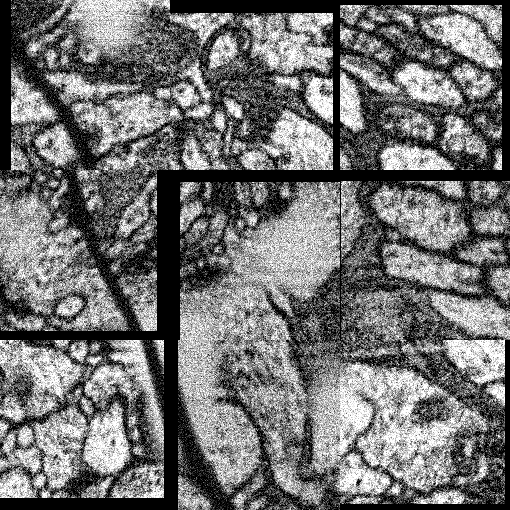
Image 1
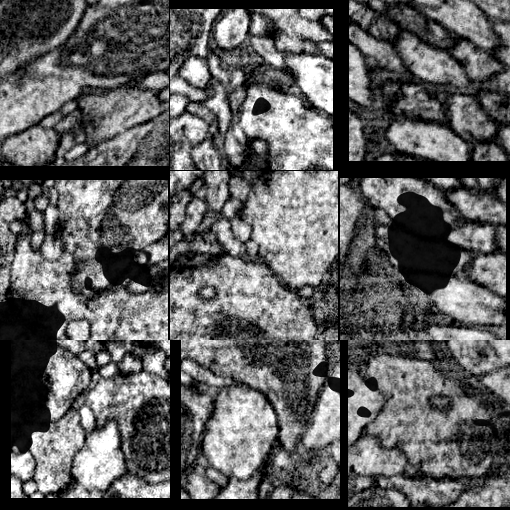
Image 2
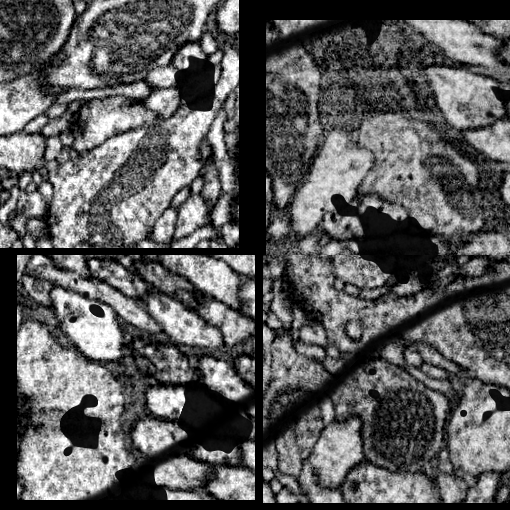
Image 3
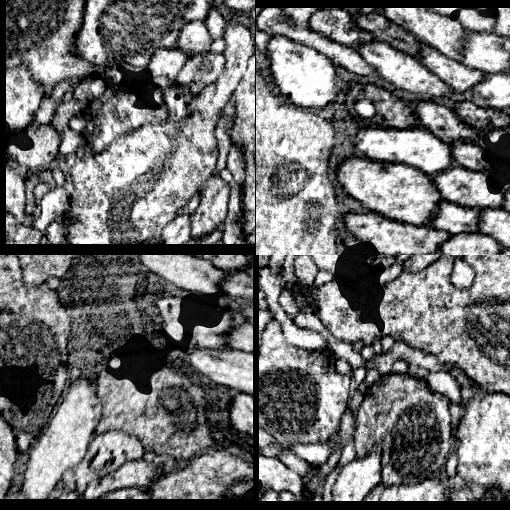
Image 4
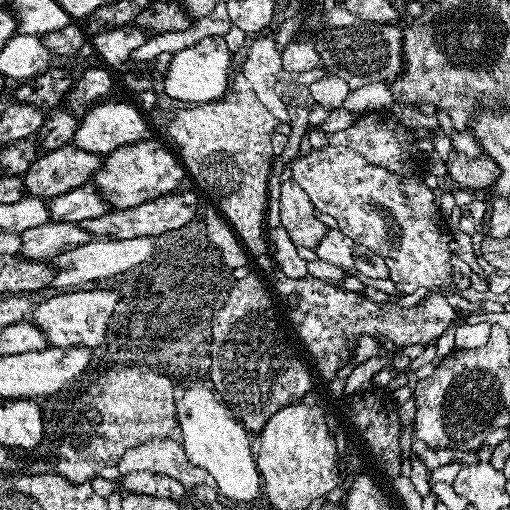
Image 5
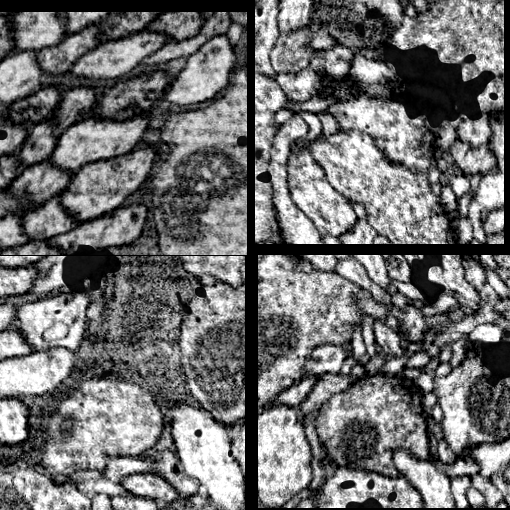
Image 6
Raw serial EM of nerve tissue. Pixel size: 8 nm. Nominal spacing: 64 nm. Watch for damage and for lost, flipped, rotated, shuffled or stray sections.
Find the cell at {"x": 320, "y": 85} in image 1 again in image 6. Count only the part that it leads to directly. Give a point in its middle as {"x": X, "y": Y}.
{"x": 206, "y": 72}

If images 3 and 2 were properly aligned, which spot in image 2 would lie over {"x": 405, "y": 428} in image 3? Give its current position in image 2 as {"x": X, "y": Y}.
{"x": 163, "y": 437}

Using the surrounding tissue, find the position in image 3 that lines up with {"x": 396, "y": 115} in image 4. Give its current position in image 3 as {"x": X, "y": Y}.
{"x": 170, "y": 364}

